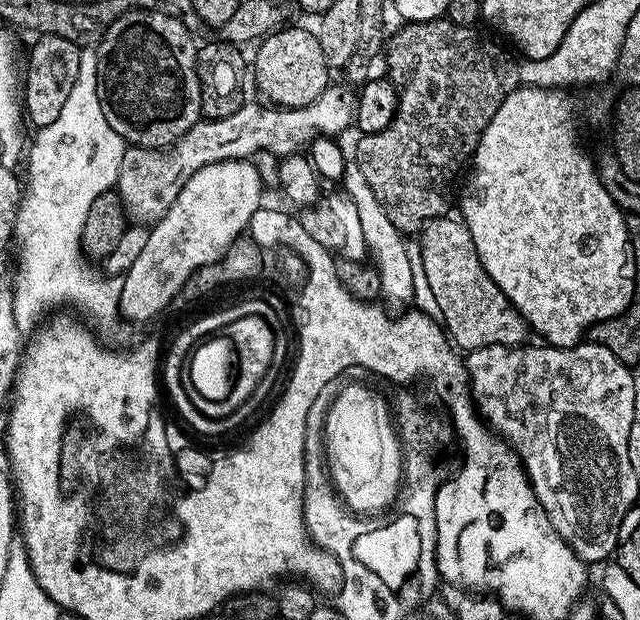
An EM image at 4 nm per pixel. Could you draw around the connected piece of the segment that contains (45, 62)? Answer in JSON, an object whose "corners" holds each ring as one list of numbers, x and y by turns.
{"corners":[[40,35,32,45,32,54,28,57,28,74,22,77,22,108,27,124,33,130,46,127,62,115,62,107,70,95,70,87,74,87,74,79,78,79,78,63,80,62,81,46,70,43,70,39,58,39,58,35]]}

